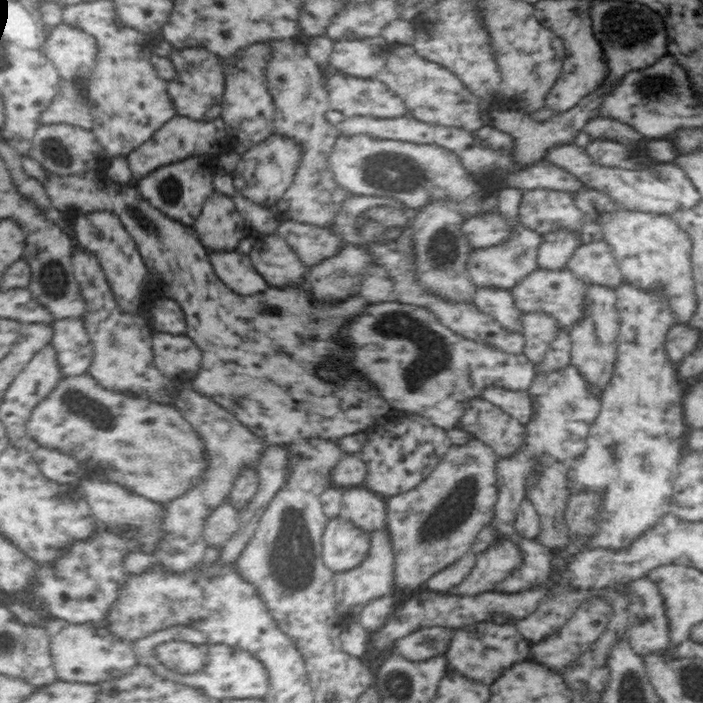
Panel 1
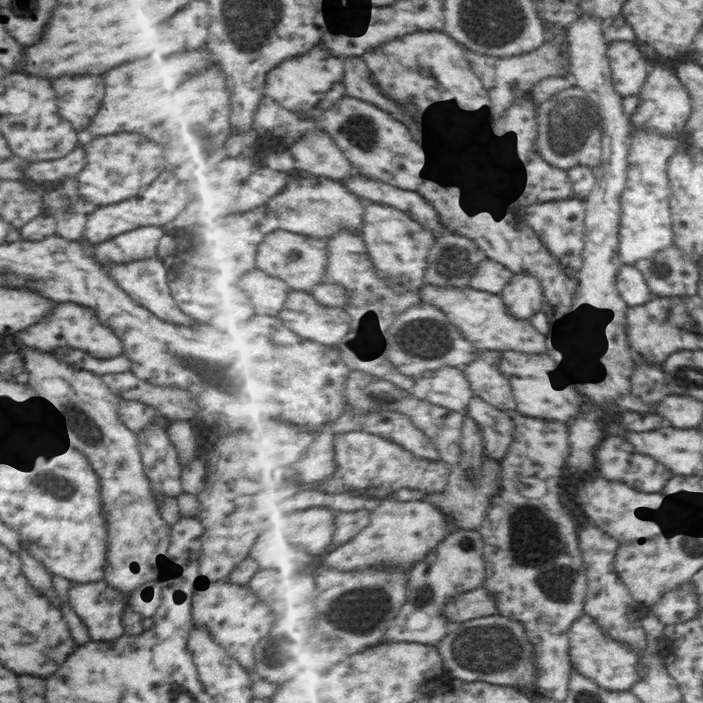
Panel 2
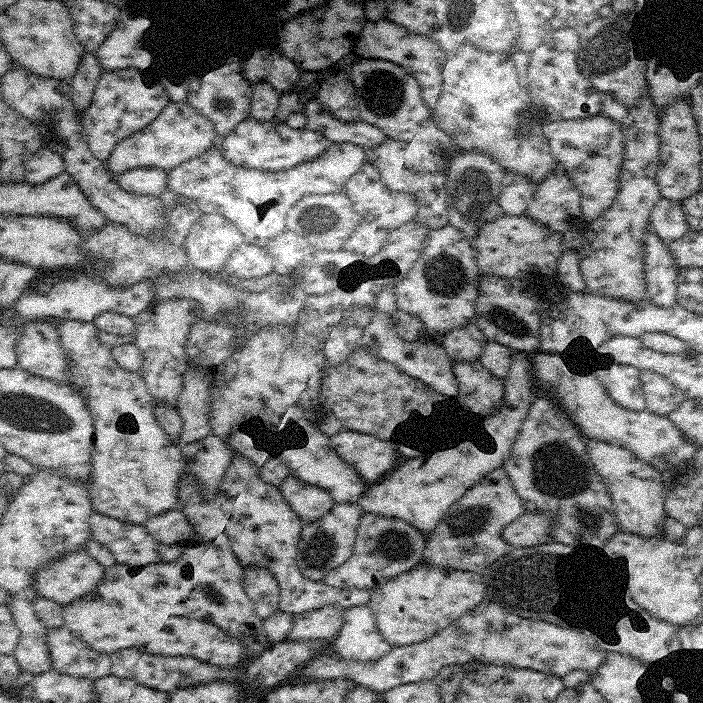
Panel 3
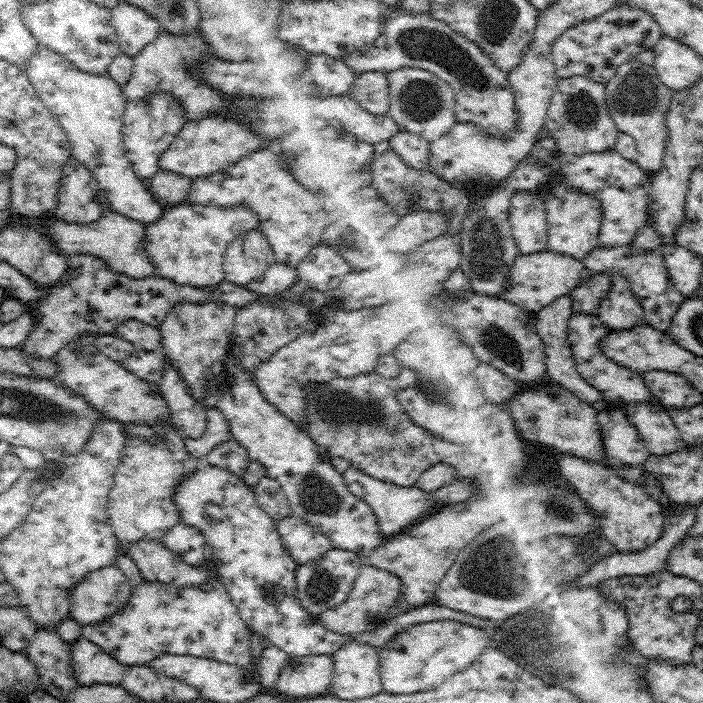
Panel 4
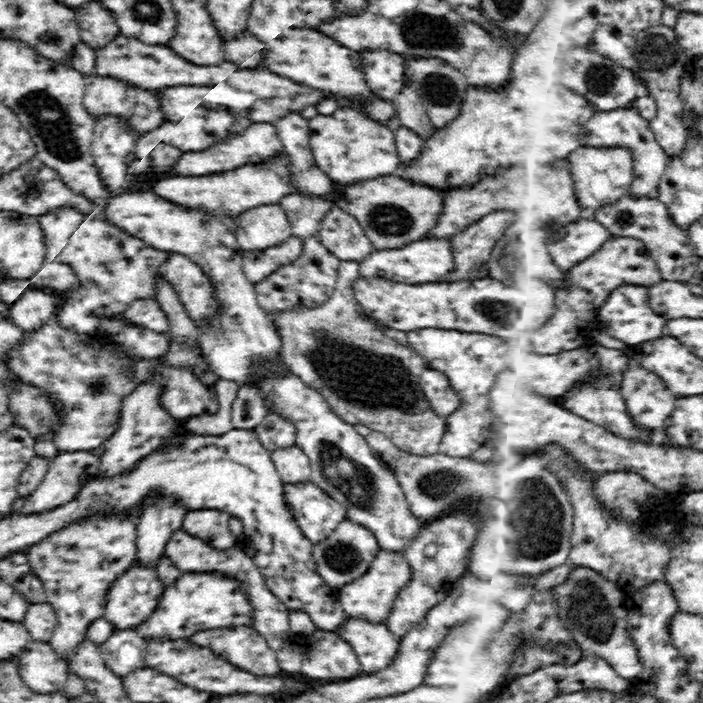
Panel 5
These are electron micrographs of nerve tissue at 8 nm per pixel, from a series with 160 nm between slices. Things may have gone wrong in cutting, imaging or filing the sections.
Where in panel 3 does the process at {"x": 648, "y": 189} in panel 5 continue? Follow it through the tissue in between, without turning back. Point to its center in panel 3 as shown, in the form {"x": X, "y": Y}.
{"x": 591, "y": 150}

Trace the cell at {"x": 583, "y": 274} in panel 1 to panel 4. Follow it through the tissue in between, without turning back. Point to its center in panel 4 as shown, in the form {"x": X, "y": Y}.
{"x": 536, "y": 281}

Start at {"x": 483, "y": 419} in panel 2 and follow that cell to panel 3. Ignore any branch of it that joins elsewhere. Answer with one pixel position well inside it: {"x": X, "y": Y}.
{"x": 421, "y": 490}

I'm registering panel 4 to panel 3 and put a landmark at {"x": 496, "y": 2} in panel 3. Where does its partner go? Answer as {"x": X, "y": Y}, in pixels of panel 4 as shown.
{"x": 513, "y": 40}

